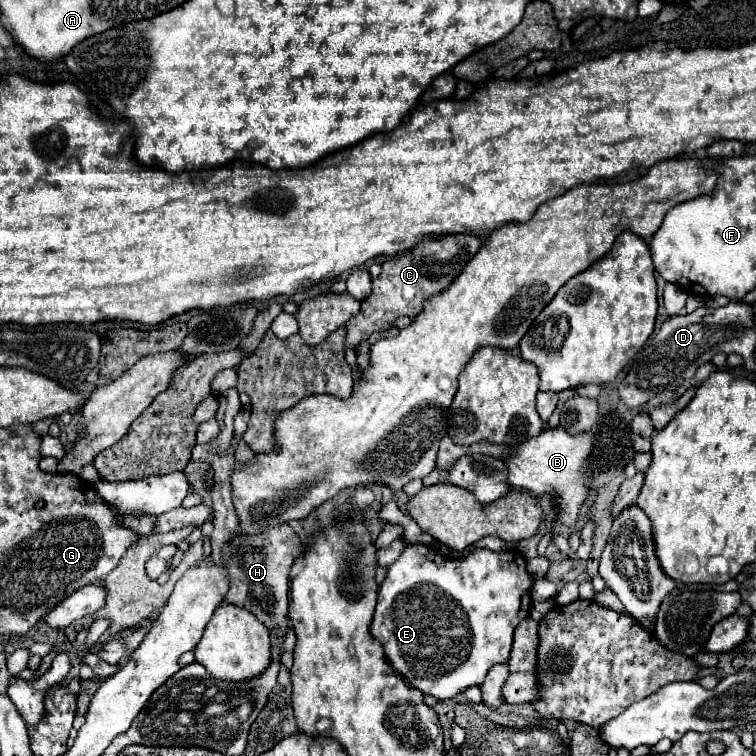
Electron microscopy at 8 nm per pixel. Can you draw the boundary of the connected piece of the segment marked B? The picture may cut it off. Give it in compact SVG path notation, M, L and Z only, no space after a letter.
M554 428L554 430L544 430L540 436L512 446L514 456L506 460L510 468L508 482L514 484L516 488L526 488L532 494L552 494L558 500L560 512L558 512L558 522L564 526L574 526L576 516L580 506L588 500L590 496L590 482L588 482L588 462L586 458L590 456L592 450L592 440L590 434L580 434L580 436L570 436L564 428Z

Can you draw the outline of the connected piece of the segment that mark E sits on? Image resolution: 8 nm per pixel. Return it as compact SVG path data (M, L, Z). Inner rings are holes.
M408 544L398 560L386 568L370 634L382 642L392 670L410 686L438 700L448 700L466 688L482 686L494 664L508 662L514 628L530 614L532 584L534 580L526 570L526 560L516 550L492 552L488 548L478 548L466 558L444 558L432 546Z

